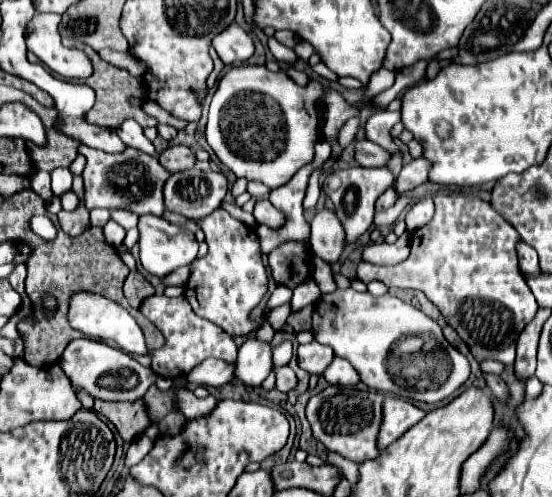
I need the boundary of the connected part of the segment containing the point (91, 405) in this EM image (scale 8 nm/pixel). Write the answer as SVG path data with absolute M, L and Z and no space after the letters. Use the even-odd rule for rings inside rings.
M75 388L75 392L77 392L77 398L79 398L83 408L95 410L95 412L107 416L115 424L119 436L123 440L127 440L127 442L131 442L131 438L139 436L151 424L149 410L147 410L145 404L137 404L137 402L103 402L103 400L91 398L85 390Z

